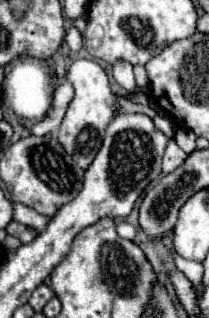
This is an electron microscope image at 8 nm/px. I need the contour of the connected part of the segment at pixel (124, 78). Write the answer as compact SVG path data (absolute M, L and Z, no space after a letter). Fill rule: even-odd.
M116 60L112 64L112 76L114 80L126 88L128 92L134 92L134 72L132 72L132 64L124 62L124 60Z

